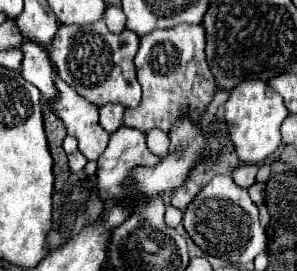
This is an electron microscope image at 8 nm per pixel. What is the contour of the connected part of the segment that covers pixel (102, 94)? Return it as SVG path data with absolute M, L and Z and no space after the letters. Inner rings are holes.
M104 20L92 22L92 26L66 26L58 28L58 34L52 42L52 50L48 56L52 64L58 68L58 76L68 82L80 96L98 108L108 102L118 102L126 108L134 108L140 104L142 88L136 78L134 56L138 52L138 36L130 30L120 34L112 34Z

